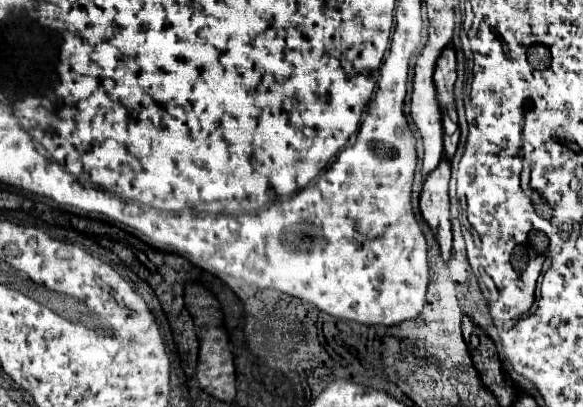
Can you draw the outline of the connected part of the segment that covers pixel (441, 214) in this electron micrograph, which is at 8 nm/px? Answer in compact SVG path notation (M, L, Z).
M447 156L441 158L439 166L425 178L421 190L421 212L431 230L435 232L441 248L441 256L451 256L451 222L449 222L449 196L447 184L451 174L451 162Z

